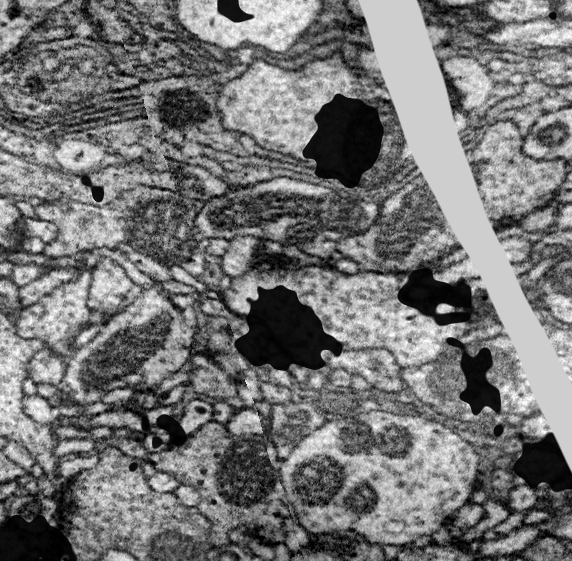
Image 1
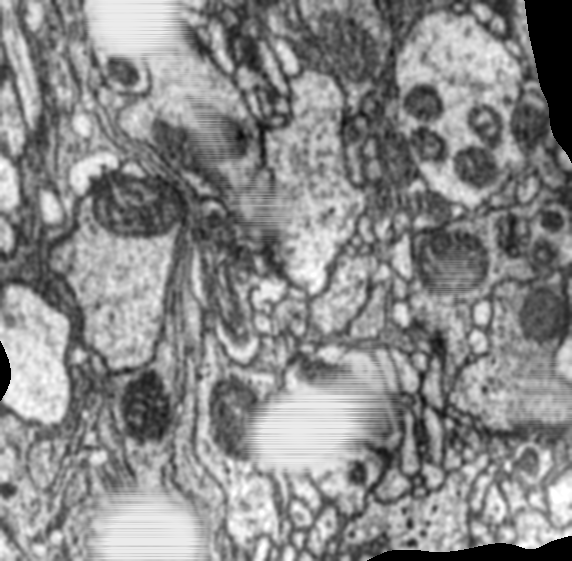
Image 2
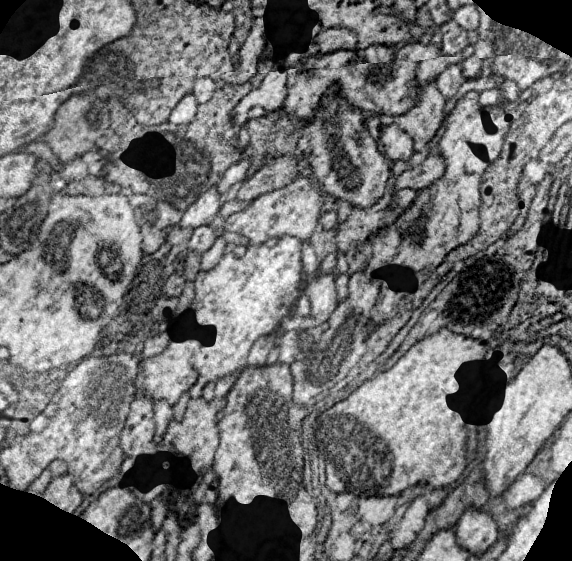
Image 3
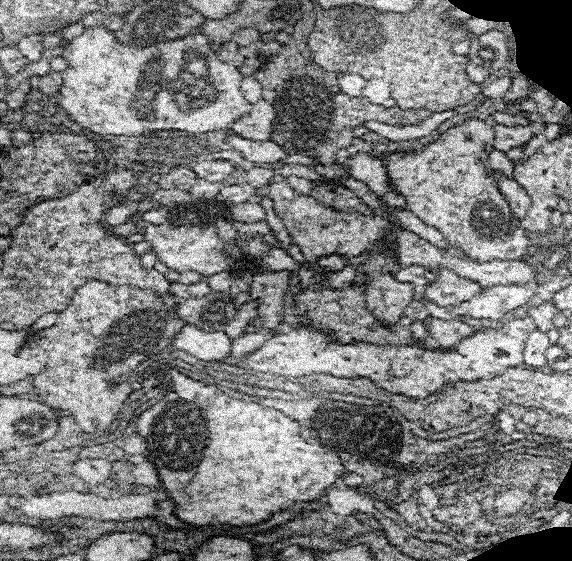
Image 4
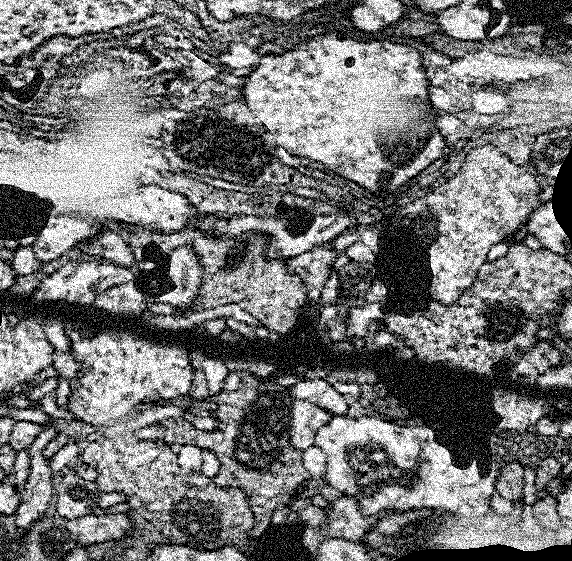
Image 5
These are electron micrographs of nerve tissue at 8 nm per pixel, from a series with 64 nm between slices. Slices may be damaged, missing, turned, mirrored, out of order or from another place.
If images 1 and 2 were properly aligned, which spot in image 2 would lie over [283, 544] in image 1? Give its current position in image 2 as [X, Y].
[512, 207]

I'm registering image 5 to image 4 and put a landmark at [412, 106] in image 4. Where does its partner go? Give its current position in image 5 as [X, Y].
[154, 438]

